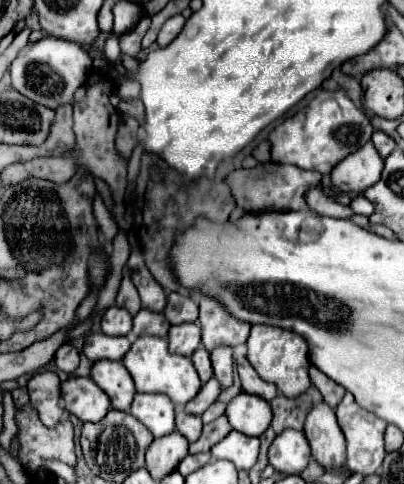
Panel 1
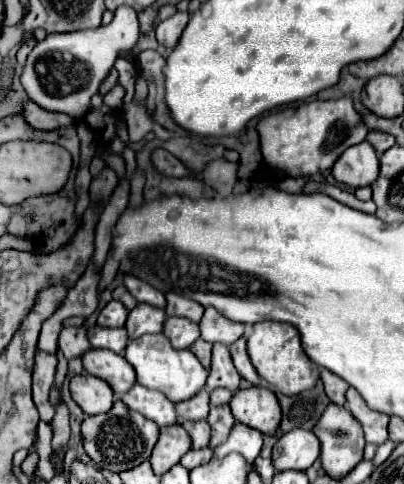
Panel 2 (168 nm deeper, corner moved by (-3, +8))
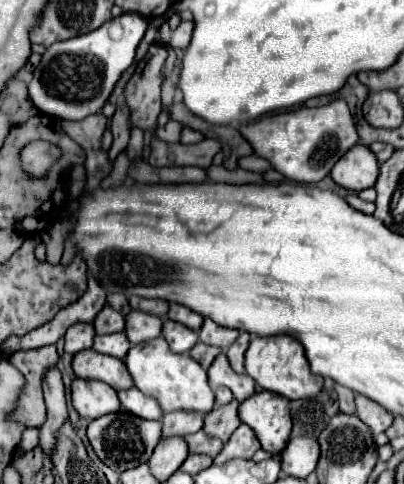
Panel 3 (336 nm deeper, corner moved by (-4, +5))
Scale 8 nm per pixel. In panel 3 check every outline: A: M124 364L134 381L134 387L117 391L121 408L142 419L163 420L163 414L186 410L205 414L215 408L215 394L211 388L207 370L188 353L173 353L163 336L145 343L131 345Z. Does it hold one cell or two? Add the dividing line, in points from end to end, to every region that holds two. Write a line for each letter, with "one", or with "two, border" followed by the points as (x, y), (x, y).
A: two, border (135, 387), (151, 396), (163, 413)

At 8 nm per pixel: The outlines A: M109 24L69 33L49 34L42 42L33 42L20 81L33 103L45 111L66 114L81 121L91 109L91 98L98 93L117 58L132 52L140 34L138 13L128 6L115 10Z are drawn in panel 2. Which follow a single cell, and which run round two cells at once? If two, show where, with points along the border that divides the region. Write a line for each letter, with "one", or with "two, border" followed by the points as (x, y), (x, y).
A: one

